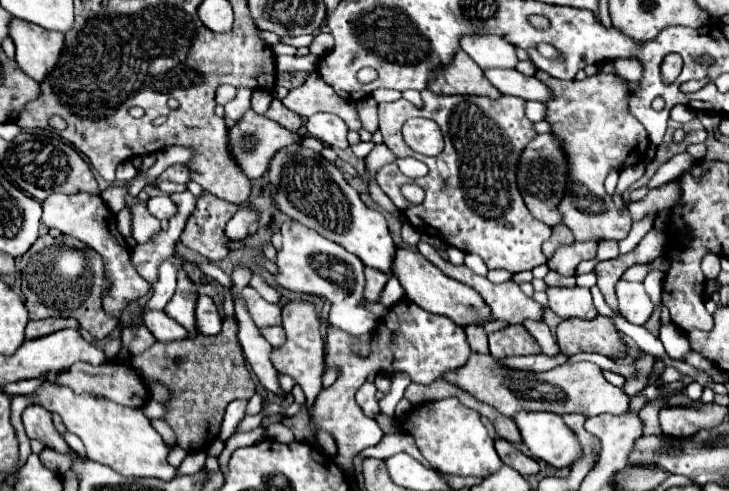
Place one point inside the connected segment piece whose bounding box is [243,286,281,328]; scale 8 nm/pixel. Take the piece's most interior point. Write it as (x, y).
(265, 314)

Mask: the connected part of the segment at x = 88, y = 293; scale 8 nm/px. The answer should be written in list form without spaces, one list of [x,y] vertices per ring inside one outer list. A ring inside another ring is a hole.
[[[39,236],[37,242],[31,246],[27,254],[21,258],[19,266],[21,274],[21,292],[25,296],[25,306],[29,310],[31,320],[43,320],[43,318],[77,318],[83,330],[89,330],[97,340],[103,340],[107,334],[113,332],[113,328],[119,324],[115,318],[109,318],[101,308],[101,292],[105,288],[103,280],[103,262],[101,256],[91,250],[89,246],[69,240],[69,238],[53,238],[53,236]],[[65,250],[81,250],[85,254],[85,272],[83,276],[69,280],[57,274],[57,256]]]

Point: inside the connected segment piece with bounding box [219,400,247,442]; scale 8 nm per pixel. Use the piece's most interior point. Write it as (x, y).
(236, 410)

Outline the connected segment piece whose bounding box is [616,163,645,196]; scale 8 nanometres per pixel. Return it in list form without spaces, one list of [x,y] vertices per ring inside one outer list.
[[[638,163],[634,166],[629,166],[621,171],[619,176],[619,182],[617,183],[616,193],[623,196],[624,191],[628,189],[630,185],[639,180],[645,173],[645,167],[643,163]]]

